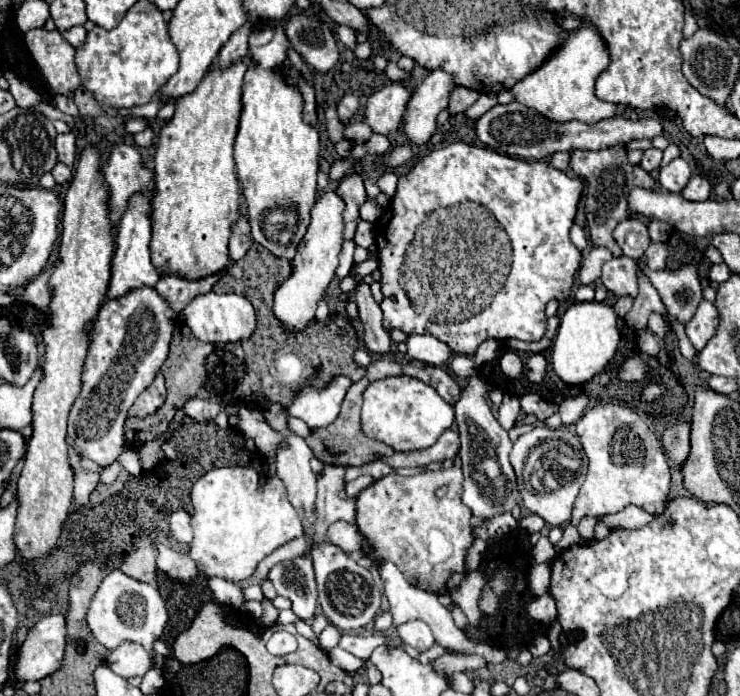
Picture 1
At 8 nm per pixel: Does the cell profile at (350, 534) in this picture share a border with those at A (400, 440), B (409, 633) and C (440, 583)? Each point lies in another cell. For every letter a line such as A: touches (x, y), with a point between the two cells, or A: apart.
A: apart
B: apart
C: touches (358, 530)

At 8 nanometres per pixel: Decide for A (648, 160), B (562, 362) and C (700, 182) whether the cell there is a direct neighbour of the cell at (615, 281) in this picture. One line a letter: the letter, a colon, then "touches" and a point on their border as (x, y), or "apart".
A: apart
B: touches (626, 295)
C: apart

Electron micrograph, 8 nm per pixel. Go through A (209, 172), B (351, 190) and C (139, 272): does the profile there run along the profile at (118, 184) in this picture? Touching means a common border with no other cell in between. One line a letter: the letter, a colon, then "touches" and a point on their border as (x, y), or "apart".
A: touches (153, 179)
B: apart
C: touches (128, 200)

